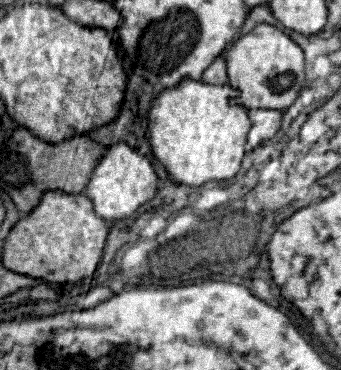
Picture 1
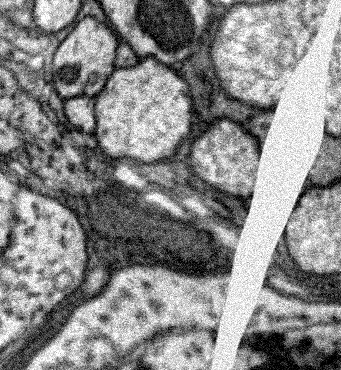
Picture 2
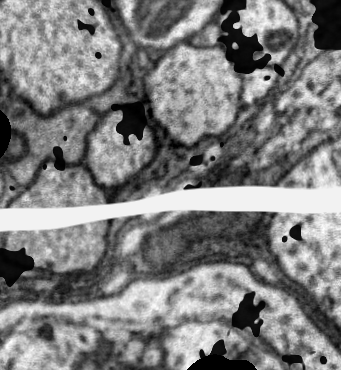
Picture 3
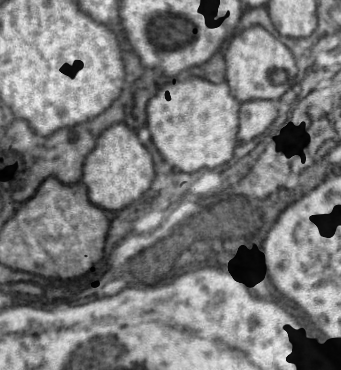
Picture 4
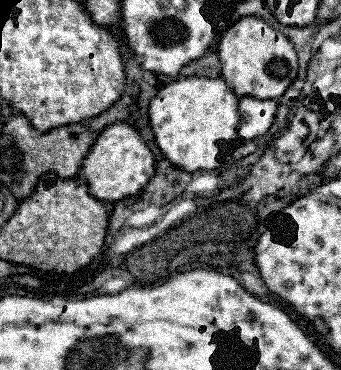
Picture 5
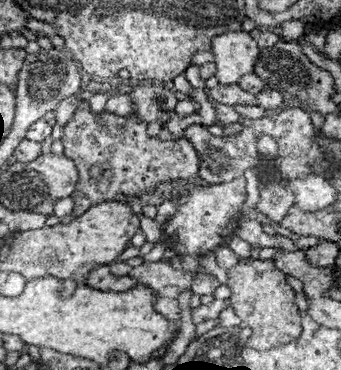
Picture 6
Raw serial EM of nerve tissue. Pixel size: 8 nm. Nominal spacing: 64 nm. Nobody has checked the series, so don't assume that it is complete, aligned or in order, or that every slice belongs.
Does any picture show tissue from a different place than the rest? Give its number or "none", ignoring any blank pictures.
6

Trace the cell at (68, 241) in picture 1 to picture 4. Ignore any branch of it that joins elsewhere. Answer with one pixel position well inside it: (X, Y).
(60, 233)

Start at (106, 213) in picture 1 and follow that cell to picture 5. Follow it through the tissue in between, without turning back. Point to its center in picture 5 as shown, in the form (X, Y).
(120, 166)

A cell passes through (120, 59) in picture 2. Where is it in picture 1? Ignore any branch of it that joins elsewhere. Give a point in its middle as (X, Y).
(217, 74)

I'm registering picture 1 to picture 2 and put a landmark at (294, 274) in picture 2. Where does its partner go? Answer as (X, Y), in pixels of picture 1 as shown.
(99, 280)

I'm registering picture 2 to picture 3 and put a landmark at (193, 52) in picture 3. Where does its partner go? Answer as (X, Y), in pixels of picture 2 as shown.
(140, 67)

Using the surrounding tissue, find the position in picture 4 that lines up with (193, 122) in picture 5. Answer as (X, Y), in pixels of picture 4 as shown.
(192, 123)

